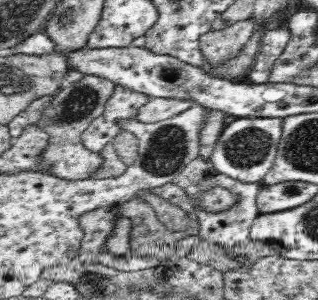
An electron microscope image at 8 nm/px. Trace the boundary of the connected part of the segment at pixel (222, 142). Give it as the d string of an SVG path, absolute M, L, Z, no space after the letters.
M273 117L236 118L222 130L209 158L214 169L244 183L262 182L272 169L282 135L282 120Z

